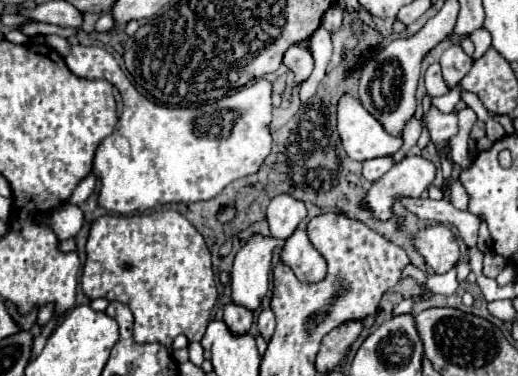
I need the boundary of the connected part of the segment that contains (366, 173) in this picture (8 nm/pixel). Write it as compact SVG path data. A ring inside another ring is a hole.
M375 158L363 162L363 178L369 182L379 180L393 166L393 158Z

